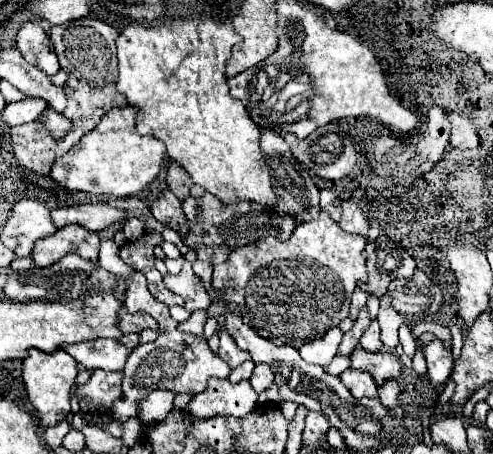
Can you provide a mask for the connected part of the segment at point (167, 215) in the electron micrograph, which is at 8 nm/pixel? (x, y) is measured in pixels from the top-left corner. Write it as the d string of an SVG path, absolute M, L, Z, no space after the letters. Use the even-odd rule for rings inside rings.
M164 189L158 195L158 199L150 205L150 211L160 223L170 223L170 221L182 223L186 219L184 211L180 207L180 201L174 197L174 193L170 193L170 189Z

